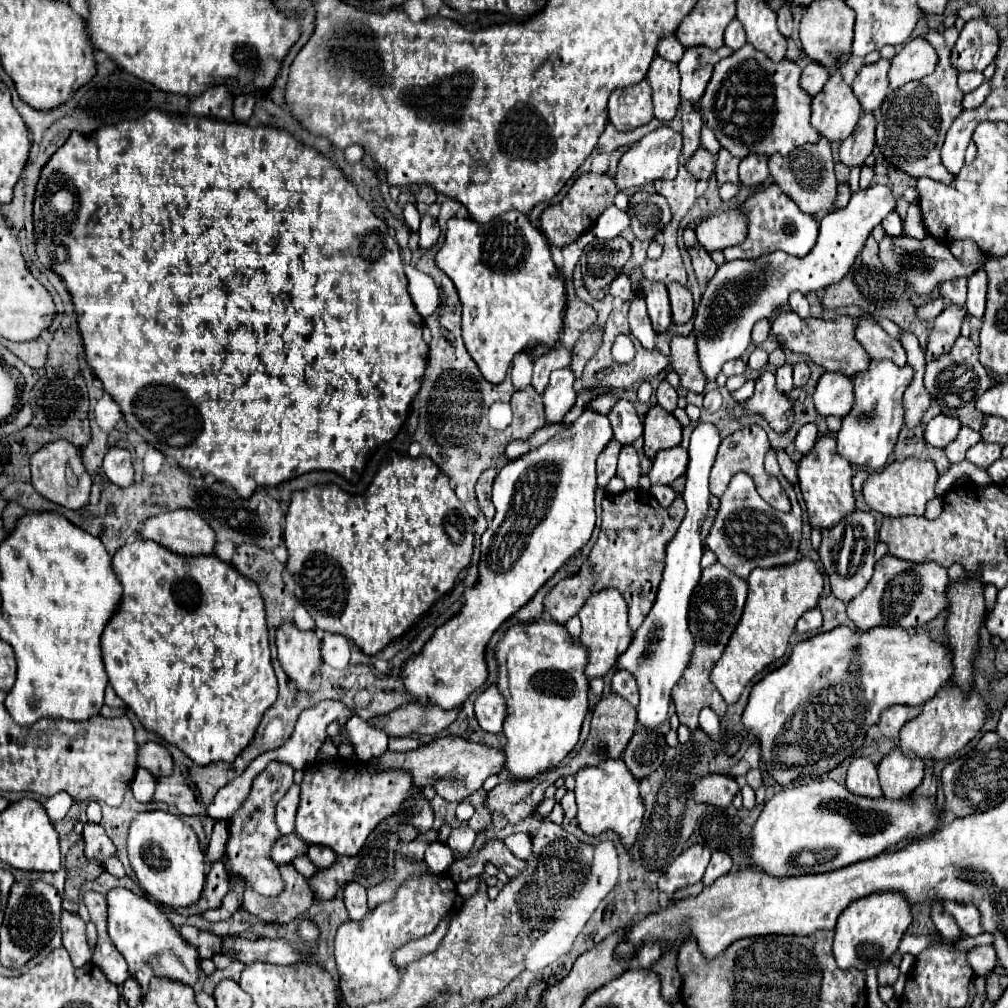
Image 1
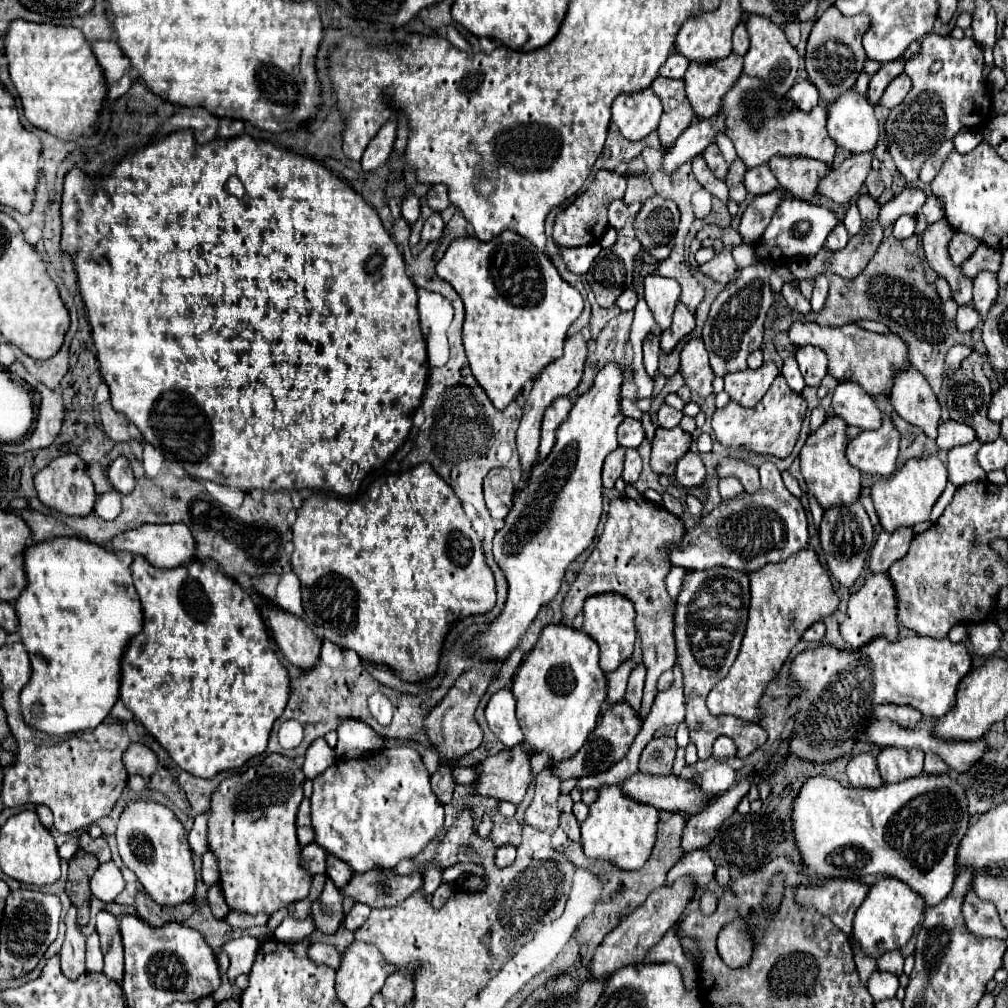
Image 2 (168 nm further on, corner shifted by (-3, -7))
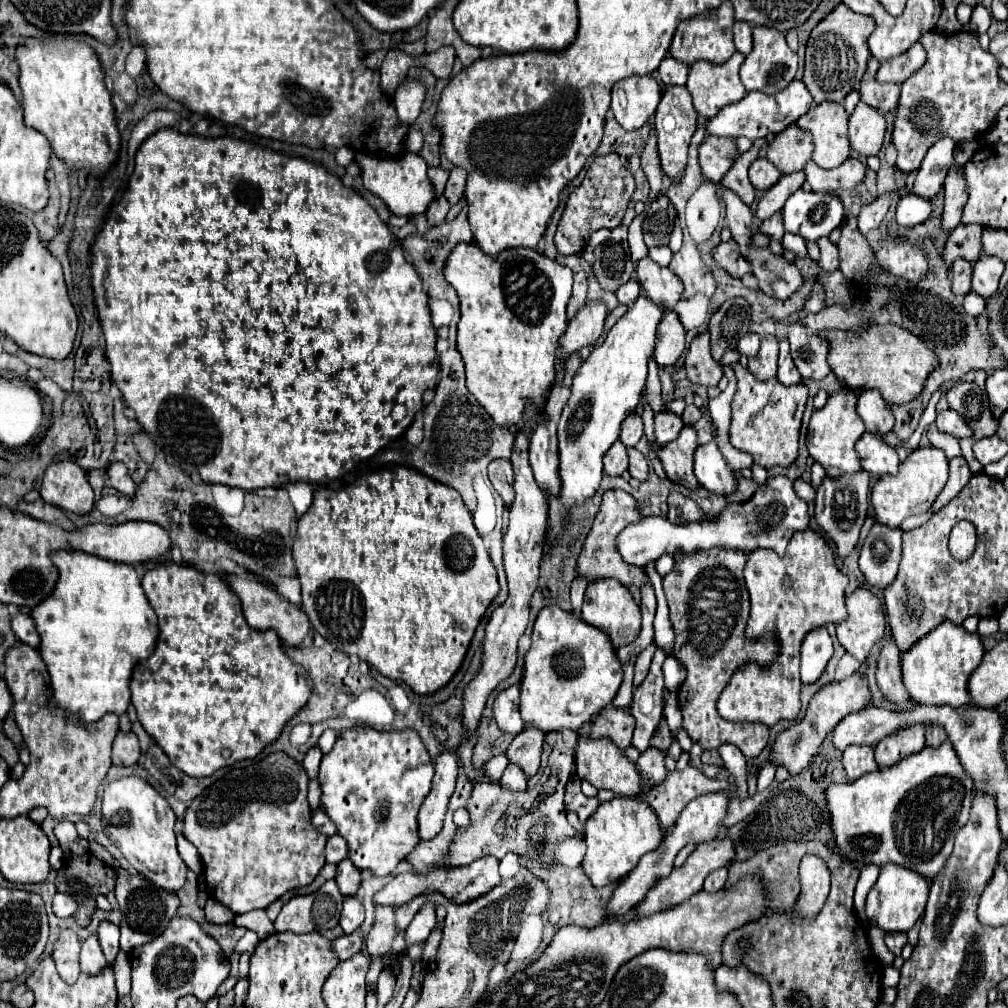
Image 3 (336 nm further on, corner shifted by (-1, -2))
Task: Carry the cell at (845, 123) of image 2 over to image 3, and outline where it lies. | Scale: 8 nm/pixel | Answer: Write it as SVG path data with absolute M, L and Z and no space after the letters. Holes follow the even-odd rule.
M859 102L849 118L851 148L863 156L875 156L881 150L887 122L875 108Z

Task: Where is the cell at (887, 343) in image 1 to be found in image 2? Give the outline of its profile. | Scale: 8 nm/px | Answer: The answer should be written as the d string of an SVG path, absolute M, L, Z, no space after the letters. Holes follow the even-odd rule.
M909 363L905 369L895 369L895 383L889 397L893 409L911 425L917 425L929 439L937 437L941 407L927 385L927 379Z

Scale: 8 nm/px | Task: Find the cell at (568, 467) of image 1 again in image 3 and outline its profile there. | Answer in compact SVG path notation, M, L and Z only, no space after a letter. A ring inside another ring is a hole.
M641 296L629 310L615 322L603 344L595 346L589 358L575 372L571 396L563 408L559 420L559 454L561 454L561 494L549 498L549 532L551 542L565 526L569 508L573 504L583 504L591 498L603 478L603 456L619 438L623 420L637 410L641 402L641 392L647 378L647 362L653 356L655 330L665 314L663 304Z

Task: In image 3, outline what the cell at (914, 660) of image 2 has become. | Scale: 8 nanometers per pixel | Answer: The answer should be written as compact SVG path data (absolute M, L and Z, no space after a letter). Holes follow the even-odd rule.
M939 624L933 632L929 632L929 636L921 638L917 644L901 654L903 684L909 696L919 704L949 704L953 708L967 706L971 702L967 682L971 672L981 664L983 654L985 648L977 632L971 634L957 624Z

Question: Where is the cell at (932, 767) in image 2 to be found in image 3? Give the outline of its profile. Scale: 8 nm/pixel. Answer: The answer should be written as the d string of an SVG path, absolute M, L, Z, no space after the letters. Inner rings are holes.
M929 726L927 728L927 746L939 746L941 744L941 740L945 742L945 730L941 730L939 726Z

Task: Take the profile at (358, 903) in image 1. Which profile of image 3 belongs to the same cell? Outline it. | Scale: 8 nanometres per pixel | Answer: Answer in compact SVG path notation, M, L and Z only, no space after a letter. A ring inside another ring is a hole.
M355 896L345 898L343 910L341 910L341 920L339 920L339 926L343 928L343 932L351 934L353 930L357 930L363 924L363 920L365 920L365 908L363 908L361 900Z

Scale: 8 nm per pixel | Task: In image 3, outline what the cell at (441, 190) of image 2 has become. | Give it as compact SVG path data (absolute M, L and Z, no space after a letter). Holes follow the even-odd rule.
M453 168L451 170L449 182L445 186L445 198L449 200L449 204L457 204L463 198L465 180L467 180L467 172L463 168Z

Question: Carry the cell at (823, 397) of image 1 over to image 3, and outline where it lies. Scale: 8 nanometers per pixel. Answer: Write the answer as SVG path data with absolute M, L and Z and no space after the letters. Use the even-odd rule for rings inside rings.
M861 390L857 400L857 414L865 422L867 430L877 436L885 436L893 430L893 414L877 390Z

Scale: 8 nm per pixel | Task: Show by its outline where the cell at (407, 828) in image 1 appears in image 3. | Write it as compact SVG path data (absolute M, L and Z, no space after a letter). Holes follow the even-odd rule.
M353 726L343 732L319 770L321 802L349 844L349 858L373 876L389 876L417 846L417 812L431 790L433 760L415 730Z

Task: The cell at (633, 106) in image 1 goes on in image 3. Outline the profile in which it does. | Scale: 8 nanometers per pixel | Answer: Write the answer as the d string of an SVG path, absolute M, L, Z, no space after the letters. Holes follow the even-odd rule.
M631 76L613 86L611 110L625 130L641 128L661 100L661 88L651 76Z

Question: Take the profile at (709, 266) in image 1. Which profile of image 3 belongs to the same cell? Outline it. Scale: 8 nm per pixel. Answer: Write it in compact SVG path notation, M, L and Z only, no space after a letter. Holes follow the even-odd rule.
M733 238L729 242L721 242L713 250L713 258L721 268L725 268L735 278L743 278L751 270L749 262L741 256L741 250L739 250L739 246L737 246L737 242Z

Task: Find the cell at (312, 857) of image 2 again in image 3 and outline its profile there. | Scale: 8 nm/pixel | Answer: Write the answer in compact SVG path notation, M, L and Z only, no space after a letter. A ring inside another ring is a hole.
M331 836L331 838L327 840L327 848L325 848L325 852L327 852L327 862L331 862L331 864L339 864L343 858L347 858L347 854L349 854L349 846L345 844L345 840L343 840L341 836Z

